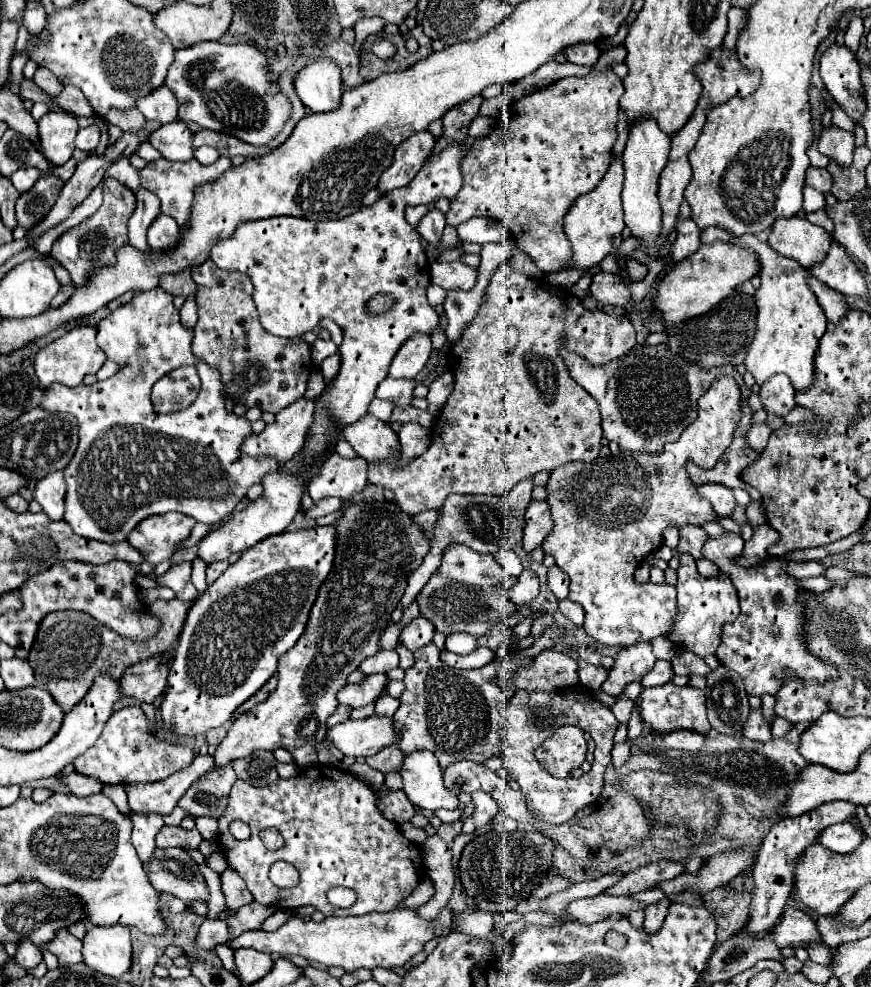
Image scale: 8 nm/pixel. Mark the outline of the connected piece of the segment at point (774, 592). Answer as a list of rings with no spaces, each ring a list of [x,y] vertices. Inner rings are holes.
[[[724,533],[722,537],[708,539],[704,545],[704,557],[714,561],[722,573],[728,573],[740,597],[738,619],[722,629],[722,645],[716,651],[718,661],[742,677],[748,695],[758,697],[764,693],[776,695],[782,687],[786,671],[792,671],[804,681],[836,679],[836,665],[812,655],[804,641],[806,619],[800,593],[806,593],[806,589],[796,577],[786,573],[788,559],[766,559],[764,565],[746,569],[736,563],[736,559],[742,555],[742,549],[744,539],[736,533]],[[748,603],[754,603],[754,607]]]

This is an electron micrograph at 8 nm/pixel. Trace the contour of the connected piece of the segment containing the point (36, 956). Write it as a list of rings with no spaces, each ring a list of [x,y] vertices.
[[[22,941],[22,943],[18,945],[18,953],[16,953],[14,961],[16,961],[20,967],[24,967],[24,969],[34,969],[34,967],[38,967],[40,961],[42,961],[42,951],[40,951],[40,947],[32,945],[30,941]]]

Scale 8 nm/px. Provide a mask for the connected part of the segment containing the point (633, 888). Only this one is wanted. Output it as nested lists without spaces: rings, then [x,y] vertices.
[[[660,861],[660,863],[650,863],[646,867],[640,867],[628,875],[622,875],[618,883],[608,887],[604,893],[606,895],[634,895],[646,889],[652,889],[660,885],[662,881],[674,879],[676,875],[684,873],[682,863],[674,861]]]

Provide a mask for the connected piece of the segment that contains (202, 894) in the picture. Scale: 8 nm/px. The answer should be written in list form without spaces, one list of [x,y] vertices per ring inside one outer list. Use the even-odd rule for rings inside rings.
[[[158,849],[146,873],[158,893],[172,893],[186,905],[192,901],[208,903],[210,899],[210,891],[198,871],[198,863],[184,849]]]

